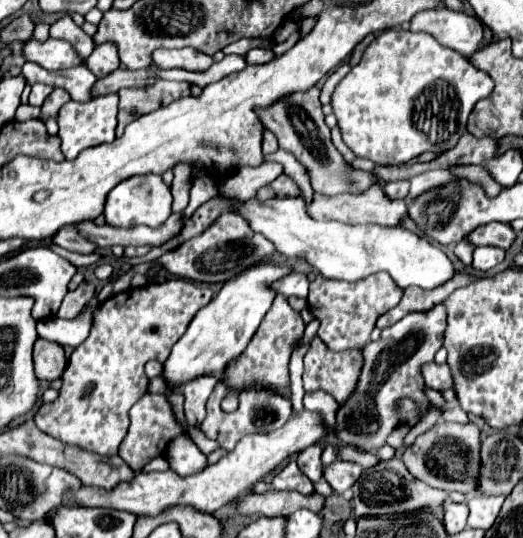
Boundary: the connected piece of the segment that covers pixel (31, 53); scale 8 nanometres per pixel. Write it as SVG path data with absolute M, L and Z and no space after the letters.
M49 38L43 44L35 40L25 42L23 54L25 54L25 60L31 60L43 66L45 70L63 70L63 68L73 68L85 62L83 58L79 58L79 54L73 50L71 44L67 44L65 40L61 42L53 38Z

